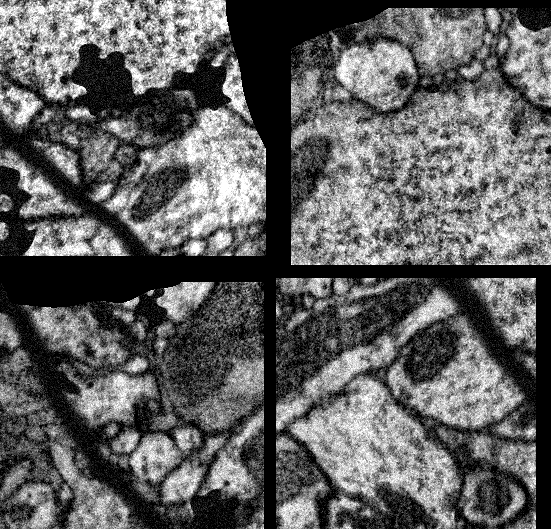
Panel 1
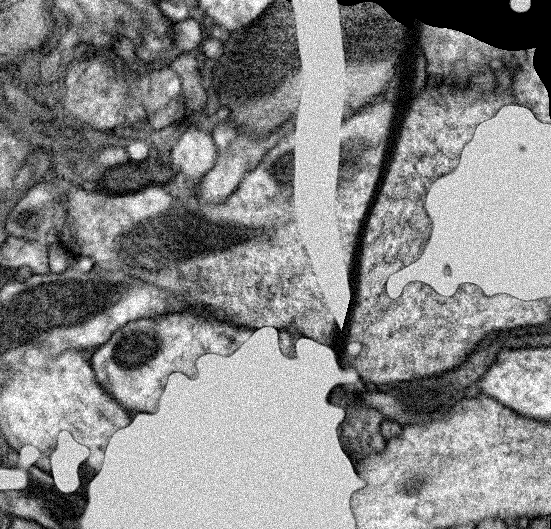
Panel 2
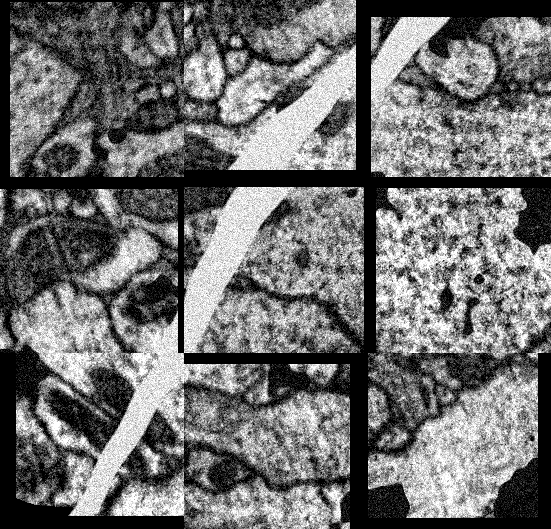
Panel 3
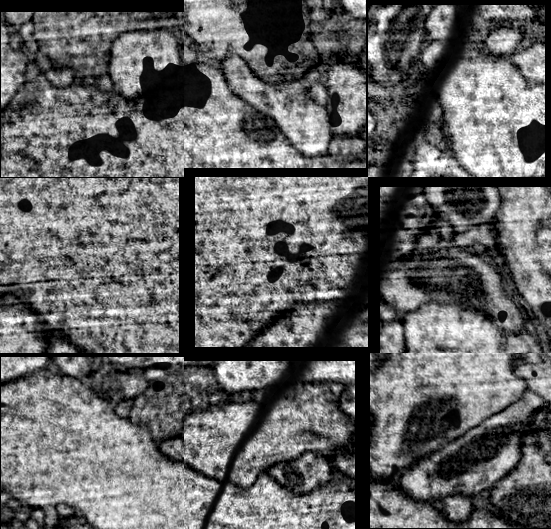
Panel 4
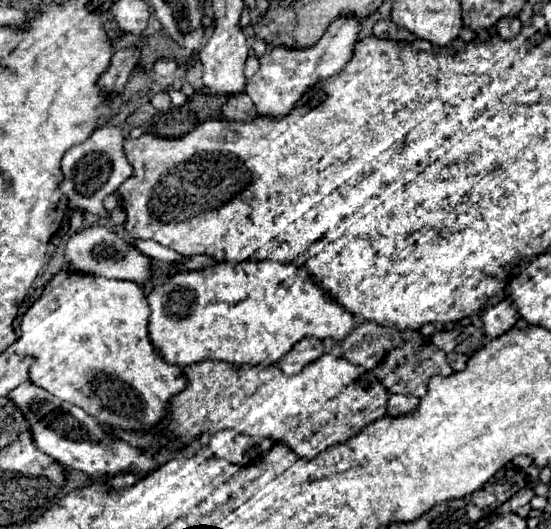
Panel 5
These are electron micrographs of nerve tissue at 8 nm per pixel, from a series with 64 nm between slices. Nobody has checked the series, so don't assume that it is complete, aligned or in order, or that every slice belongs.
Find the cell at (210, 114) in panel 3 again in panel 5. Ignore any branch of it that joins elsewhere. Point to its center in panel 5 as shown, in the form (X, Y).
(238, 109)

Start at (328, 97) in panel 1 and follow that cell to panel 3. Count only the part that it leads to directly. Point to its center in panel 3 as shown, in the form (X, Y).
(409, 75)

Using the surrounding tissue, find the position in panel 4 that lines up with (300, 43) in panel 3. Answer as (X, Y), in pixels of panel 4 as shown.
(258, 66)

